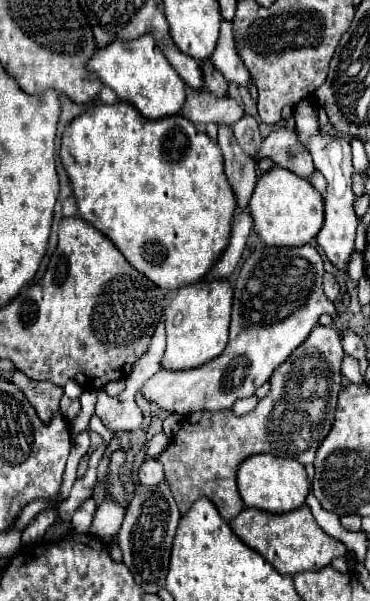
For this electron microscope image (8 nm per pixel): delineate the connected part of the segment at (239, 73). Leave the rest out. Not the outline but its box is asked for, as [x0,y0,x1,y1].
[211,21,249,87]

